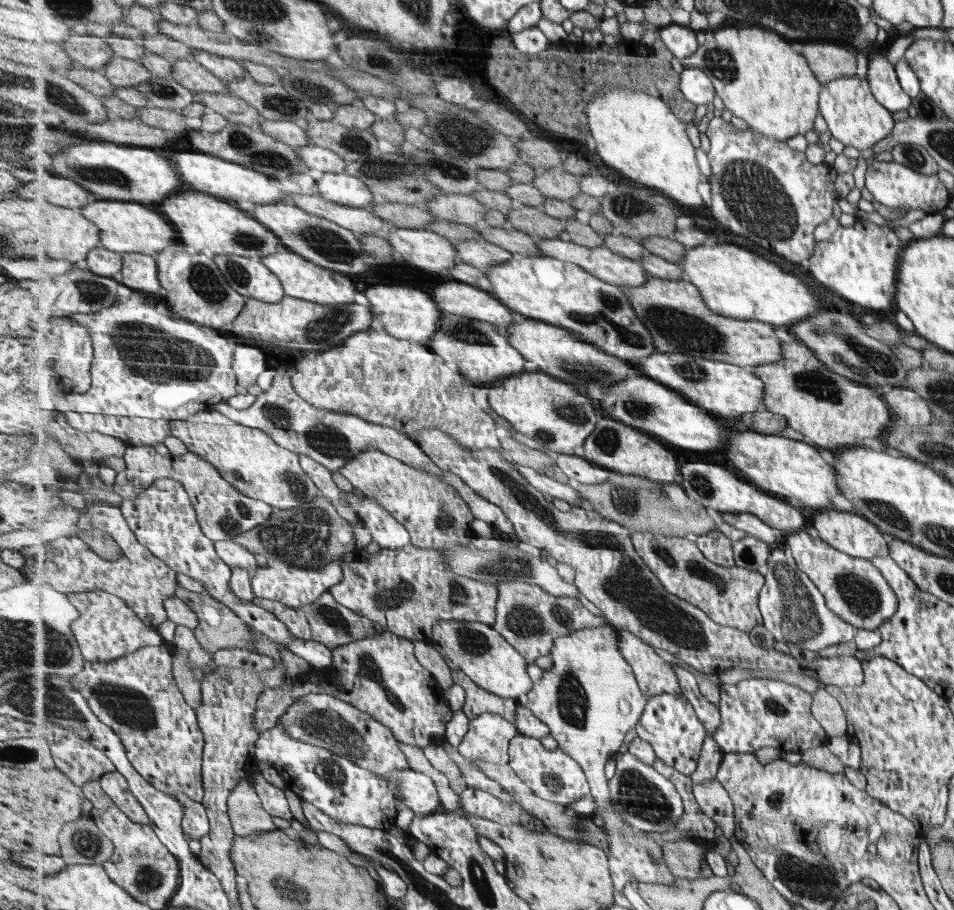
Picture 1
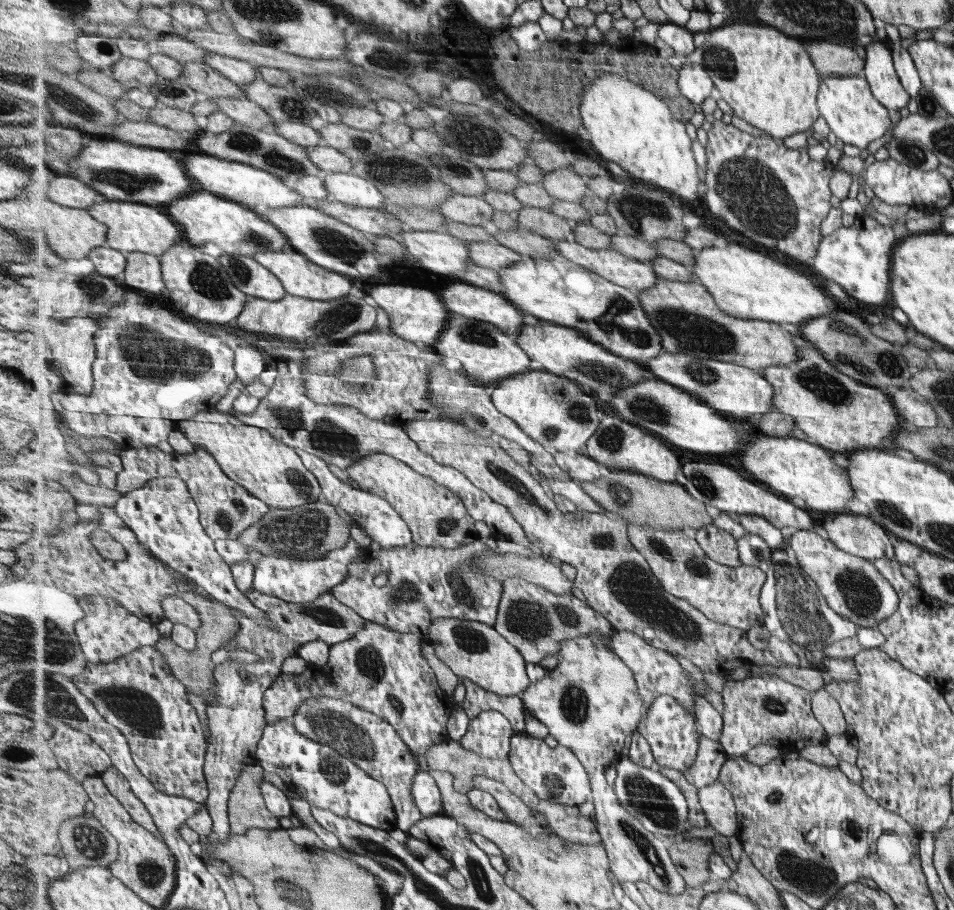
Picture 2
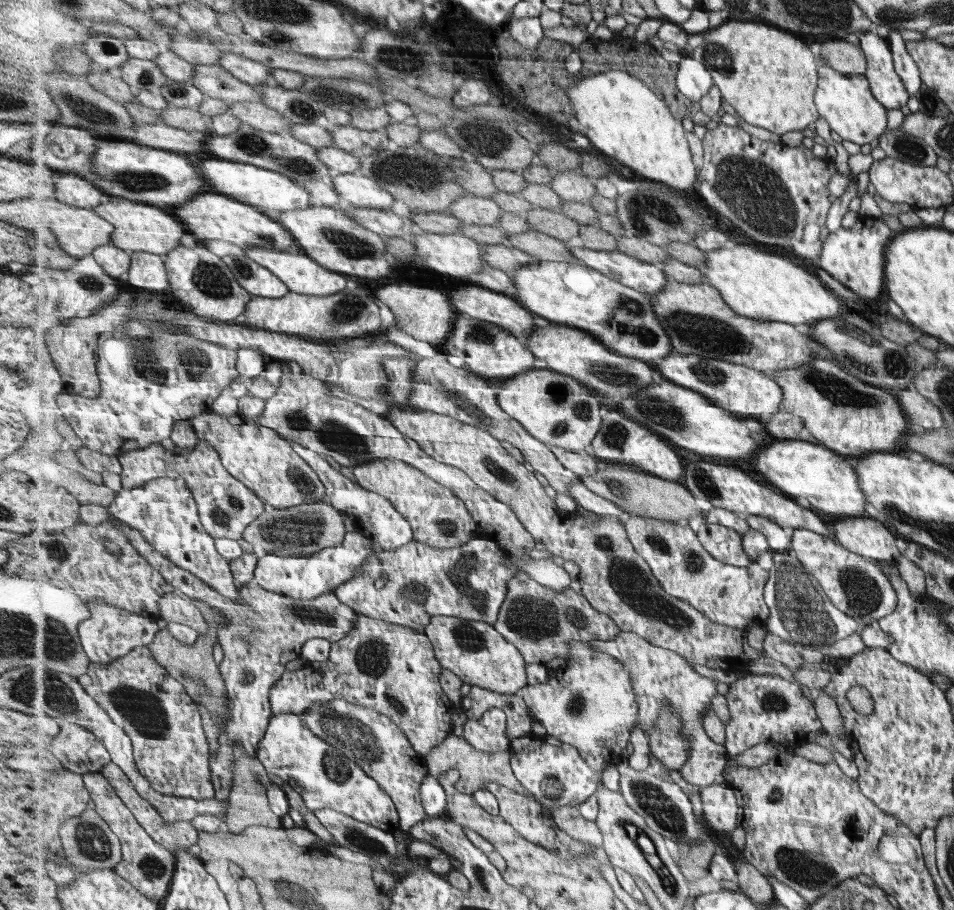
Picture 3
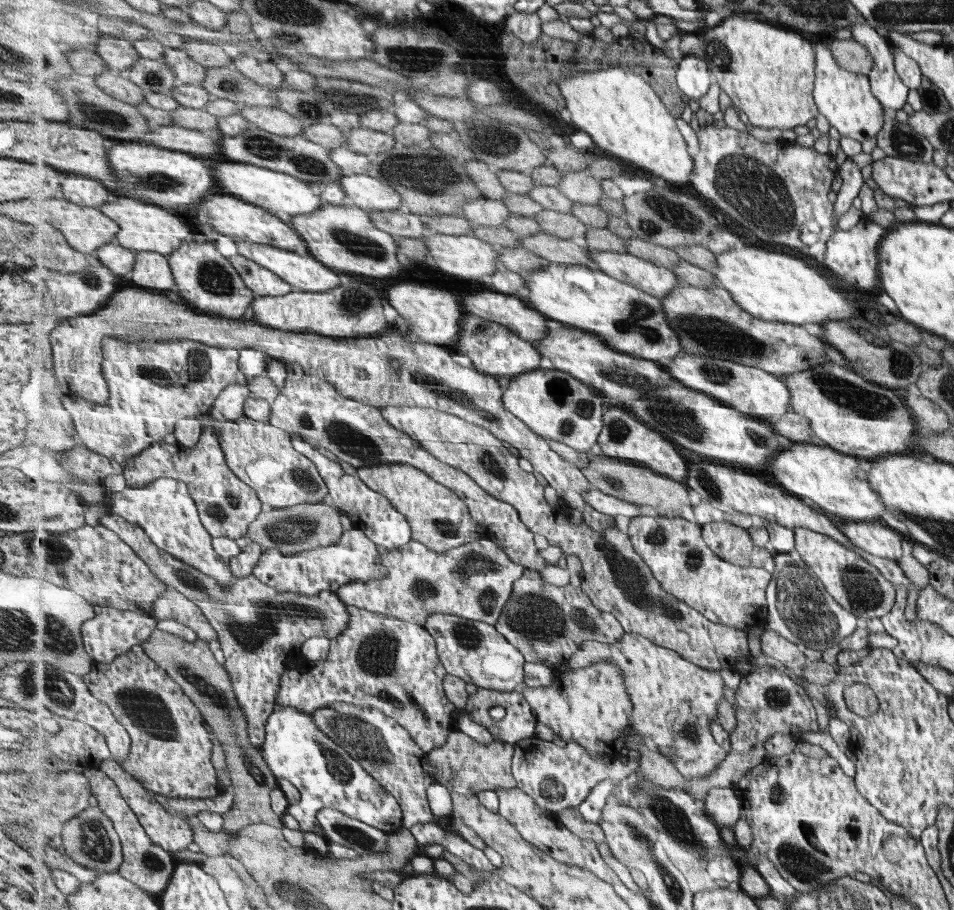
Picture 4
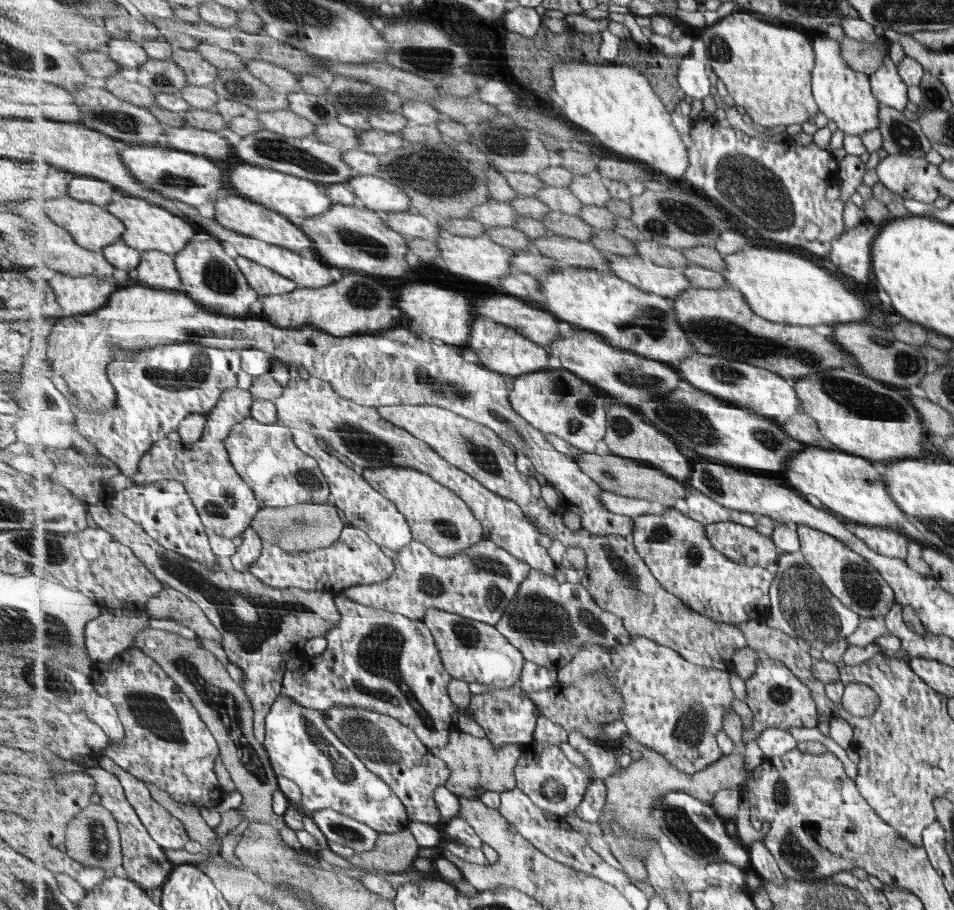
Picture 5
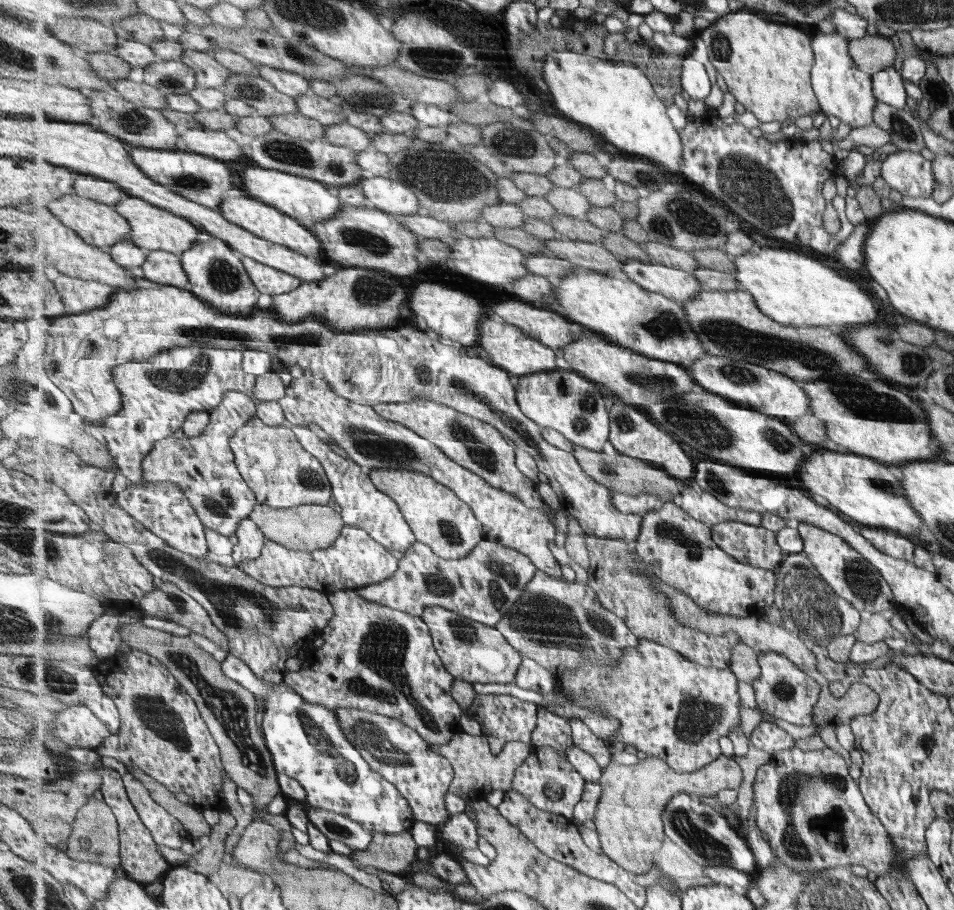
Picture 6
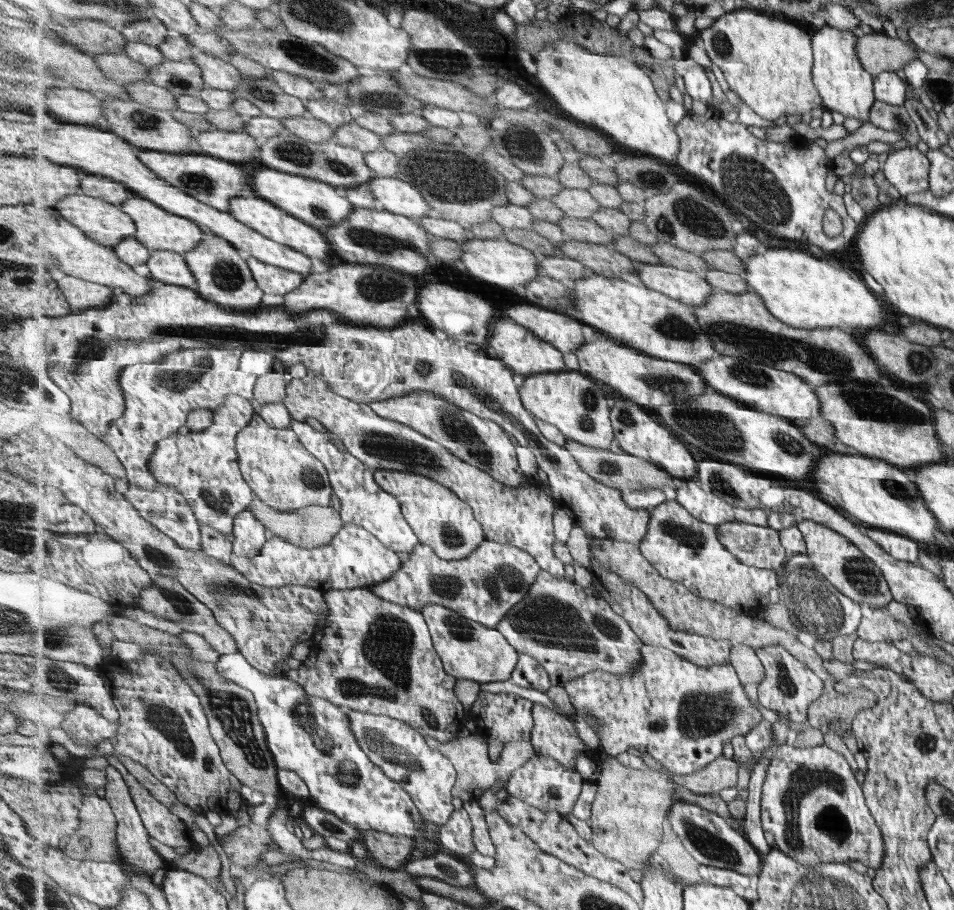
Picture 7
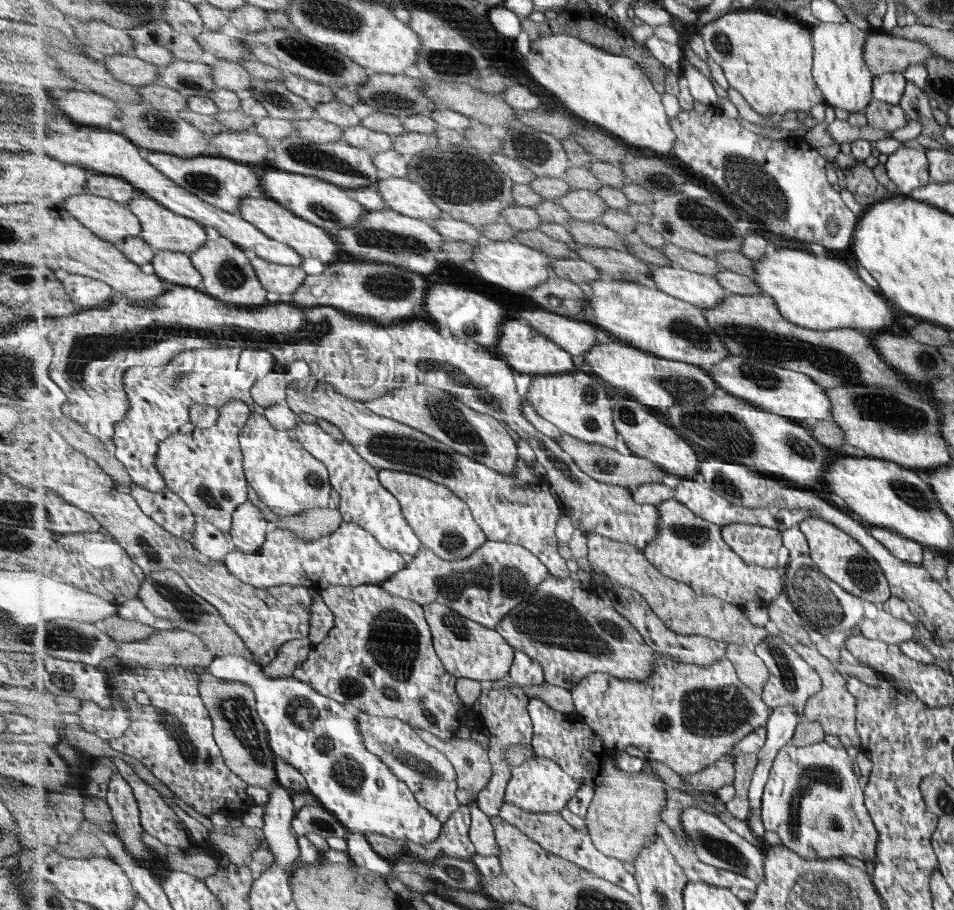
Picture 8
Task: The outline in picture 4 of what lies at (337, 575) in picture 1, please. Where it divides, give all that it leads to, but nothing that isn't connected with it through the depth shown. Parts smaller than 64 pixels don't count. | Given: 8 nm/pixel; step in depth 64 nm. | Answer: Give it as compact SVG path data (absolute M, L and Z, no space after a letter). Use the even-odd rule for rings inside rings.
M352 528L343 533L341 540L334 545L319 547L296 555L284 555L279 549L263 549L253 574L263 584L282 592L297 592L301 596L317 596L324 591L337 593L343 586L354 581L375 581L385 578L390 570L383 564L382 555L366 532Z

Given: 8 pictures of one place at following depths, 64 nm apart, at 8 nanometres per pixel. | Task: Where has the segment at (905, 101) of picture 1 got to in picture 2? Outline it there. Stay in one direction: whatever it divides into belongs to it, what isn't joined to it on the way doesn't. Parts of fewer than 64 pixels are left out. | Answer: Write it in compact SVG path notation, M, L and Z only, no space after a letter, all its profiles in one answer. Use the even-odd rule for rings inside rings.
M879 40L872 41L866 49L866 70L862 77L870 83L875 98L887 110L896 111L907 107L909 96L903 88L898 76L895 76L893 57Z

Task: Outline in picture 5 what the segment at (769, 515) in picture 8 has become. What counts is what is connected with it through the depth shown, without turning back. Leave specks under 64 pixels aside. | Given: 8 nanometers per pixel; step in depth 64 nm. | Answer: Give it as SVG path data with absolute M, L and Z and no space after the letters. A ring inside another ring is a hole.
M690 488L691 492L685 502L688 505L690 518L701 522L703 525L715 525L721 522L735 522L741 526L749 526L749 528L757 527L759 517L755 514L749 514L747 511L733 510L723 506L722 503L715 501L705 494L701 494L699 490Z

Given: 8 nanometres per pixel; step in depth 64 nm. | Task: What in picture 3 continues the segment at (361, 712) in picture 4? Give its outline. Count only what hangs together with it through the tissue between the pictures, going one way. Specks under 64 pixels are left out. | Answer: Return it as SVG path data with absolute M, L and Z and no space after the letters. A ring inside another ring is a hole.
M335 699L331 702L316 702L302 717L305 726L313 734L323 737L334 747L339 747L391 795L397 804L403 832L409 833L415 825L429 818L419 795L424 778L430 774L426 755L422 755L412 745L405 732L387 715L373 707L366 708L344 699Z

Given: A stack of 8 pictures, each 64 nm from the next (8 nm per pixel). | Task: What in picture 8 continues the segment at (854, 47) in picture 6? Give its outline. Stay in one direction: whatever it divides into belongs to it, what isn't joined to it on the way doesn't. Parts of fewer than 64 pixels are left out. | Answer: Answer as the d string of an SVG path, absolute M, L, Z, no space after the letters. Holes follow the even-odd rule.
M874 30L867 37L865 56L875 77L883 73L902 73L911 64L924 65L928 58L933 58L931 50L925 44L905 38L889 37L885 32L880 30Z

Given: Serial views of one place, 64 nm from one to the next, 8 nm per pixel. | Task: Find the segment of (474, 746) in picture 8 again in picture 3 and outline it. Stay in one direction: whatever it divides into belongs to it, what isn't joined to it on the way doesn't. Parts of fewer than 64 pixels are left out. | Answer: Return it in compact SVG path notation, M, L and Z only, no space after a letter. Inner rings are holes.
M451 733L442 744L436 746L426 755L426 763L429 767L430 774L438 779L443 773L458 771L459 777L454 781L454 785L456 786L456 789L462 793L473 795L478 790L485 789L488 782L497 782L515 792L521 793L522 795L528 794L529 797L534 798L534 796L532 796L532 794L530 794L530 792L521 784L521 781L514 775L511 755L512 752L510 751L510 748L497 753L479 750L471 743L468 743L465 735Z

